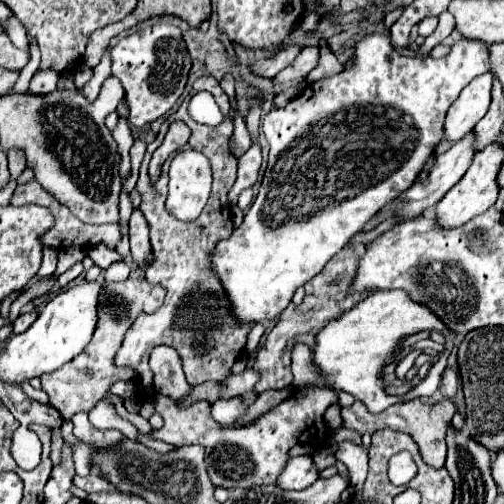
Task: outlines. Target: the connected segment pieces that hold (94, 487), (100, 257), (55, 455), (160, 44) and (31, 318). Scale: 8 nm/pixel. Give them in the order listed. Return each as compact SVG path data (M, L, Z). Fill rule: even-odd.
M92 473L88 477L78 477L76 475L74 477L74 485L84 489L86 493L98 493L98 491L114 491L116 493L116 487L110 481L106 481L104 477L98 477L96 473Z
M96 245L96 247L92 247L92 249L88 251L88 255L90 255L92 261L94 261L98 267L102 267L102 269L106 269L108 265L112 265L114 261L122 261L122 257L120 257L114 249L108 249L106 245Z
M54 429L52 431L52 463L58 463L60 461L60 449L62 449L62 435L60 435L60 429Z
M156 23L154 27L122 37L110 51L112 55L112 75L120 79L126 101L130 105L128 121L136 127L144 127L146 123L156 121L172 105L184 91L186 77L190 71L190 57L186 51L186 43L176 25Z
M36 311L20 315L20 317L14 321L14 333L22 333L22 331L26 331L26 329L36 321L36 317L38 317L38 313L36 313Z

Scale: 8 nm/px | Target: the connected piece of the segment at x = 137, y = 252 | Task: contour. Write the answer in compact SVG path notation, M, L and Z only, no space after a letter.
M136 209L130 217L130 249L132 249L132 259L138 267L146 267L148 265L148 257L150 257L150 239L148 239L148 225L146 219L142 217L142 213Z

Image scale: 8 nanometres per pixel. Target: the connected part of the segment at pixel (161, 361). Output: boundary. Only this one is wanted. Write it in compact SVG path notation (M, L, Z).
M156 347L150 355L150 369L154 371L154 389L160 395L168 395L172 399L182 399L190 393L190 385L182 371L182 361L176 349L172 347Z

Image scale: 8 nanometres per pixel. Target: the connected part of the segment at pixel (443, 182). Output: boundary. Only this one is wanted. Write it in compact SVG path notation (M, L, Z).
M468 133L468 137L462 137L446 153L436 157L428 181L420 185L414 183L406 191L404 205L396 213L404 219L412 219L422 215L428 207L436 205L446 195L446 191L464 177L474 155L476 149L472 149L472 133Z

